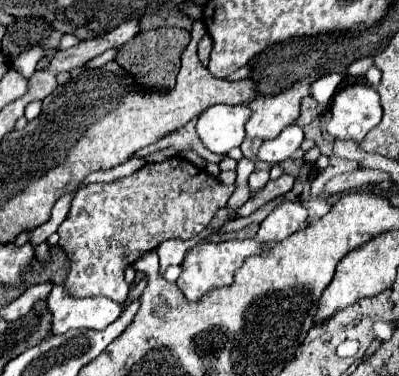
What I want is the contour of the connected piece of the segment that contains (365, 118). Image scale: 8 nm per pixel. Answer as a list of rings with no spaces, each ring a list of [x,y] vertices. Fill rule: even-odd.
[[[366,84],[340,90],[332,102],[332,120],[326,124],[330,136],[362,142],[364,136],[382,120],[380,96]]]

